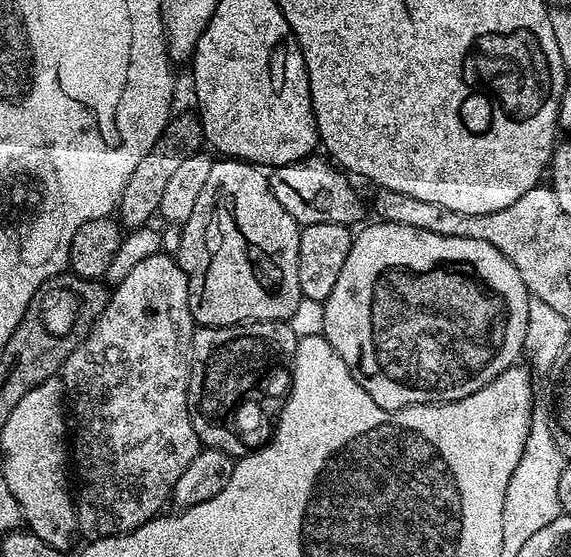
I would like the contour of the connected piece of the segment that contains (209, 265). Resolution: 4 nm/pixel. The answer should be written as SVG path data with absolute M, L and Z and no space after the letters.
M218 158L214 162L211 173L207 176L207 182L203 184L202 191L199 192L198 199L195 200L195 209L191 209L191 217L187 217L187 221L181 227L181 235L182 245L175 254L175 258L177 264L184 269L185 276L189 278L189 311L193 315L194 324L203 327L234 327L237 323L259 323L274 321L273 319L288 321L291 313L295 313L295 309L303 297L299 289L301 227L295 221L295 217L291 217L291 213L287 213L287 209L283 209L283 205L279 205L275 193L271 193L268 174L258 164L247 163L243 159Z

